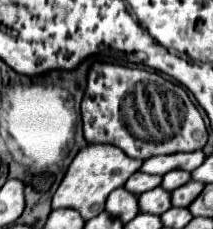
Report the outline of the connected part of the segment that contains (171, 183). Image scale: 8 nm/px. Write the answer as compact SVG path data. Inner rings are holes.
M173 170L173 172L169 172L169 174L163 176L163 184L161 184L161 186L167 188L167 190L171 192L171 190L175 190L175 188L187 184L189 180L191 180L191 172L185 172L185 170Z

